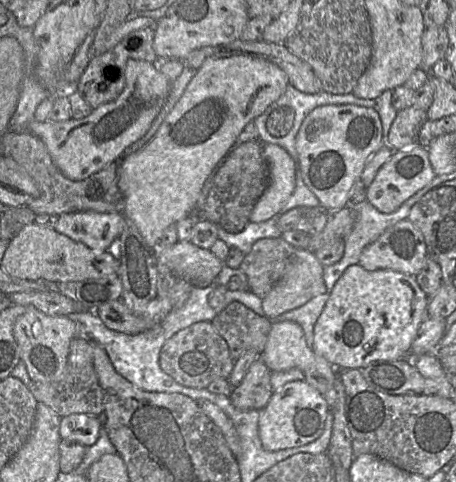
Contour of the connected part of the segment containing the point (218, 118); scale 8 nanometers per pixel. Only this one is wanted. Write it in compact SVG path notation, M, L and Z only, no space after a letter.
M253 56L208 57L186 87L182 97L166 116L153 138L119 162L118 188L123 196L122 215L131 220L153 248L171 224L196 212L205 180L245 126L260 116L285 92L289 79L276 64Z

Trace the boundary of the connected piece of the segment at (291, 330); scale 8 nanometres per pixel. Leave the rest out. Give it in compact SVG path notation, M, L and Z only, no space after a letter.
M293 321L271 324L265 348L259 355L271 372L286 371L292 368L301 370L305 376L304 380L323 396L332 388L337 375L335 366L324 357L317 355L307 345L302 327Z

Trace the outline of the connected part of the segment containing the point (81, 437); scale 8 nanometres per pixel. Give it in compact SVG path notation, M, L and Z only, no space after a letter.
M70 414L61 418L59 435L85 447L93 445L99 437L101 422L93 414Z

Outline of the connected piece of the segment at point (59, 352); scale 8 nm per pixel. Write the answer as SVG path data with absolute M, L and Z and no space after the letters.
M34 306L25 307L26 312L14 323L13 335L28 375L32 381L37 382L60 381L65 375L70 342L73 338L81 336L81 325L67 316L50 316Z

